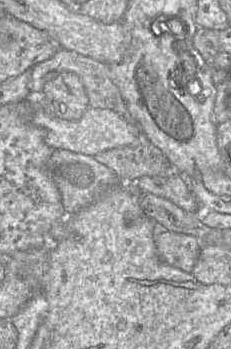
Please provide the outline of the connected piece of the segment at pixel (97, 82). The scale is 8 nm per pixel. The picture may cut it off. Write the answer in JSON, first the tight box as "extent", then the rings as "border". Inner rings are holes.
{"extent":[30,49,137,125],"border":[[[60,49],[52,57],[31,68],[30,92],[40,93],[48,81],[60,73],[71,72],[78,75],[81,79],[88,94],[90,107],[113,110],[122,115],[130,123],[137,125],[127,108],[119,88],[111,80],[109,71],[109,64],[94,60],[74,51]]]}

